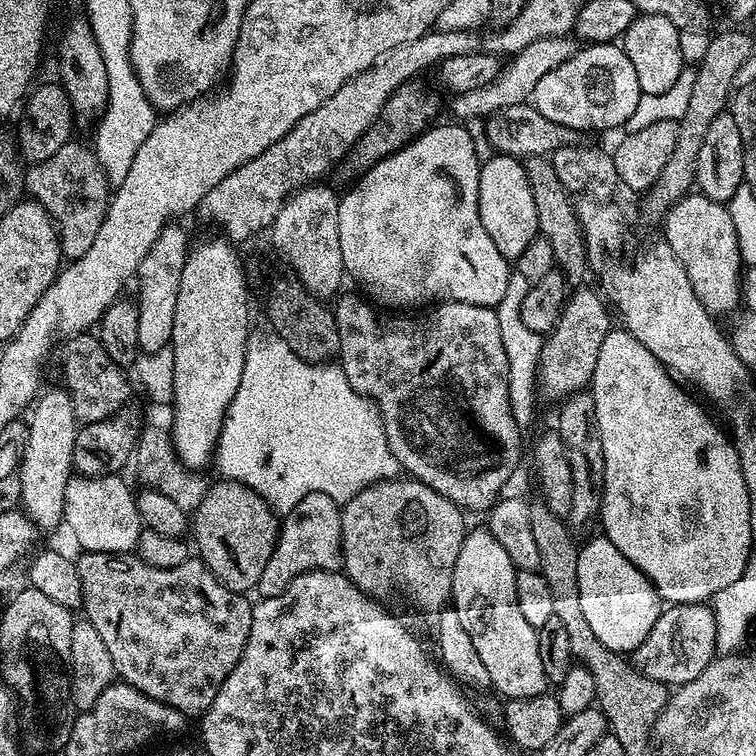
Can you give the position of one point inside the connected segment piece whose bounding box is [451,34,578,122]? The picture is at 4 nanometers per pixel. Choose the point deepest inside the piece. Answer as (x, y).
(515, 84)

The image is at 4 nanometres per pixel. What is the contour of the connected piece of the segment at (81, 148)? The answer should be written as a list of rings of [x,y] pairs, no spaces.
[[[69,142],[51,158],[31,165],[24,173],[27,195],[52,215],[56,233],[60,236],[60,251],[69,261],[82,258],[98,235],[110,199],[110,185],[102,162],[95,151],[84,144]]]

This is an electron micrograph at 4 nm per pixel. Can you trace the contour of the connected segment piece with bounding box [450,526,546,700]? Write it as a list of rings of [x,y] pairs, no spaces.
[[[480,526],[467,533],[458,550],[458,558],[452,571],[451,607],[456,609],[462,621],[462,630],[470,634],[478,658],[486,666],[488,683],[504,695],[504,698],[530,698],[546,691],[546,681],[540,649],[538,629],[522,618],[516,601],[516,573],[510,554],[502,550],[502,542],[494,538],[487,527]]]

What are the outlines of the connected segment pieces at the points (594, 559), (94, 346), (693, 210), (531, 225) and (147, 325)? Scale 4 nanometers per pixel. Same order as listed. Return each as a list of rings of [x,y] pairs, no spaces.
[[[597,534],[593,540],[586,541],[578,551],[578,595],[582,598],[582,611],[586,613],[586,622],[590,622],[590,630],[594,630],[594,638],[598,638],[598,642],[602,642],[602,646],[621,654],[631,654],[636,651],[638,646],[642,646],[642,642],[646,642],[646,634],[650,634],[654,622],[658,622],[662,611],[662,601],[656,592],[656,587],[644,577],[642,570],[635,568],[622,554],[622,550],[618,550],[618,546],[614,546],[614,542],[610,542],[603,534]]]
[[[80,334],[68,338],[59,345],[60,376],[63,387],[72,395],[72,405],[77,421],[81,425],[102,422],[106,418],[117,415],[120,408],[128,400],[132,388],[128,385],[128,376],[121,365],[115,364],[106,354],[102,342],[95,335]]]
[[[689,194],[664,213],[663,224],[663,239],[682,262],[686,278],[690,278],[690,286],[694,286],[694,294],[698,294],[698,302],[702,302],[702,306],[706,306],[706,310],[716,318],[727,312],[735,313],[742,304],[742,261],[734,222],[727,207],[721,201]]]
[[[492,154],[492,157],[485,159],[480,165],[480,181],[478,182],[478,210],[482,218],[482,226],[486,228],[486,234],[494,241],[494,246],[509,261],[515,261],[517,256],[534,242],[540,227],[538,226],[538,209],[534,206],[534,194],[530,194],[530,182],[524,169],[523,163],[515,156],[501,156]]]
[[[169,223],[158,234],[154,246],[142,258],[138,281],[140,280],[140,296],[138,304],[138,342],[145,353],[153,353],[171,345],[174,330],[174,310],[178,306],[178,285],[182,282],[182,270],[186,266],[186,258],[190,251],[188,236],[179,228],[179,223]]]

